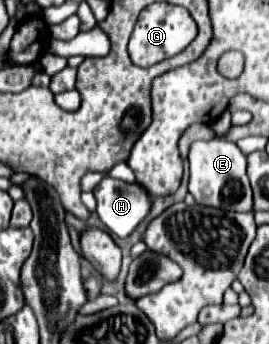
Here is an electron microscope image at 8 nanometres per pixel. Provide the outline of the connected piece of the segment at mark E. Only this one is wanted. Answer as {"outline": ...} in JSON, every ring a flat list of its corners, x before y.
{"outline":[[227,139,195,141,189,151,189,193,199,205,215,207,223,211,253,211,253,193,247,177,247,157,235,143]]}

